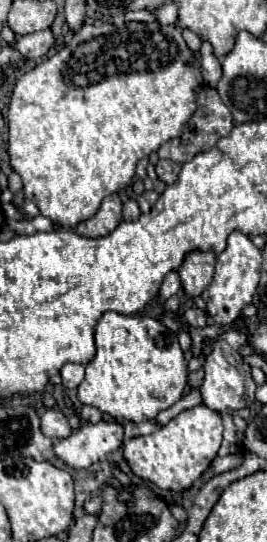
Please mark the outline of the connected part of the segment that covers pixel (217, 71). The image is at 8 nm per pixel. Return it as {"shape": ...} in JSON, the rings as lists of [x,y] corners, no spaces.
{"shape":[[[202,40],[202,74],[204,74],[204,82],[210,84],[210,88],[216,88],[220,76],[222,76],[222,64],[220,60],[214,56],[214,48],[208,40]]]}

